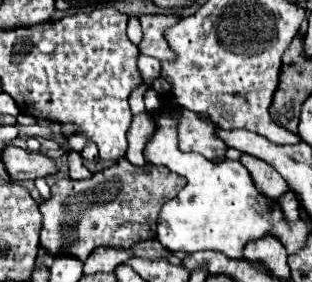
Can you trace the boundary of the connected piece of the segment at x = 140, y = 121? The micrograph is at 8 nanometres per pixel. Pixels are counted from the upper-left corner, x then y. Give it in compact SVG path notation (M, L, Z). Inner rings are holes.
M142 112L138 116L134 116L132 120L132 126L130 126L130 132L128 132L128 160L136 166L142 166L146 164L144 160L144 144L146 144L146 138L154 132L154 118L148 114L148 112Z

